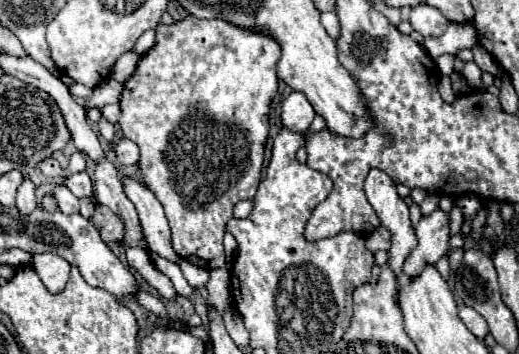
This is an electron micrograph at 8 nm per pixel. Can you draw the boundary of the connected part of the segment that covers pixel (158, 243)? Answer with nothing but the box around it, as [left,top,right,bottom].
[123,176,181,262]

